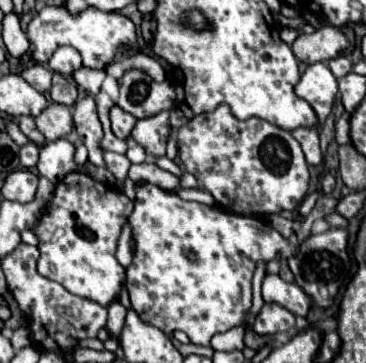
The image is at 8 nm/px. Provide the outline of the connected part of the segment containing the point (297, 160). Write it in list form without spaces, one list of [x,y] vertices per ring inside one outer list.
[[[219,105],[215,111],[195,115],[189,123],[185,123],[177,131],[177,139],[179,139],[179,157],[185,169],[193,173],[197,181],[215,197],[215,201],[231,213],[269,215],[269,213],[279,213],[283,209],[293,211],[305,199],[311,177],[309,165],[303,157],[299,141],[287,129],[281,129],[259,117],[241,121],[231,113],[229,105]]]

